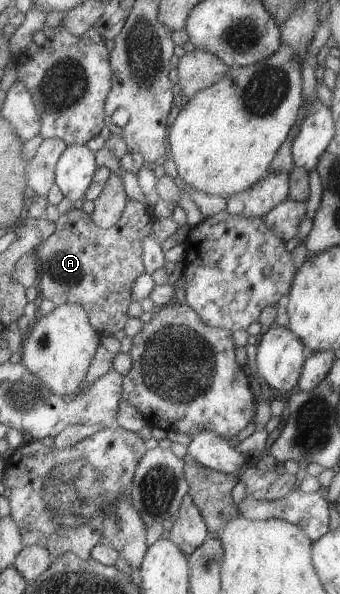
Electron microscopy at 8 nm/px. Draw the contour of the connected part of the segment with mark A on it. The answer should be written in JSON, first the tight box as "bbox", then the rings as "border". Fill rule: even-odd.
{"bbox":[35,199,155,335],"border":[[[127,199],[125,208],[119,220],[109,228],[99,228],[83,209],[71,209],[60,214],[56,220],[55,232],[37,245],[35,251],[39,257],[37,290],[40,299],[48,298],[56,306],[75,303],[80,304],[87,312],[93,328],[103,335],[114,335],[125,328],[125,322],[130,318],[127,314],[132,300],[132,284],[140,274],[146,272],[143,261],[143,239],[153,237],[155,216],[151,215],[151,206],[146,207],[136,199]]]}

